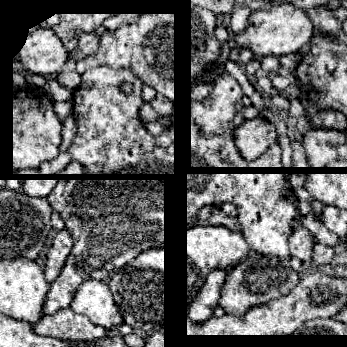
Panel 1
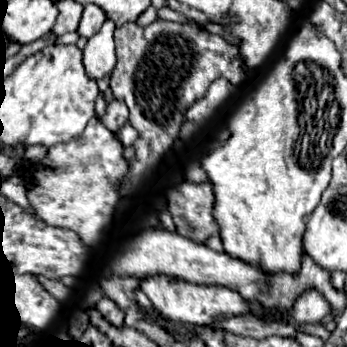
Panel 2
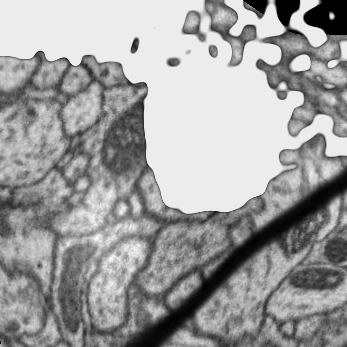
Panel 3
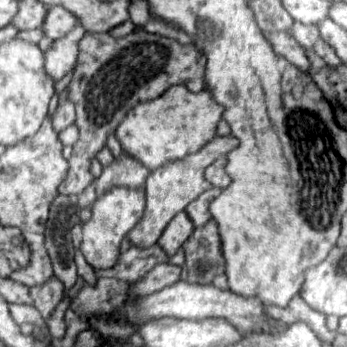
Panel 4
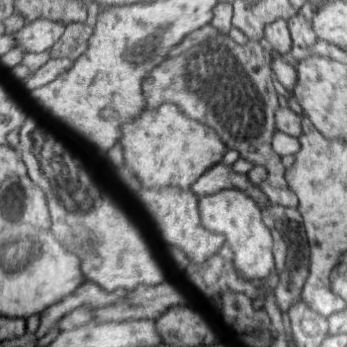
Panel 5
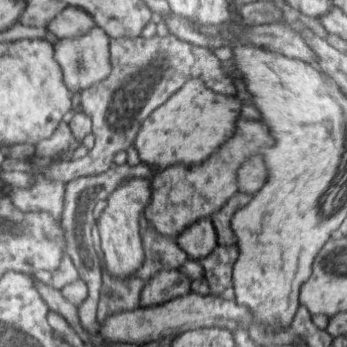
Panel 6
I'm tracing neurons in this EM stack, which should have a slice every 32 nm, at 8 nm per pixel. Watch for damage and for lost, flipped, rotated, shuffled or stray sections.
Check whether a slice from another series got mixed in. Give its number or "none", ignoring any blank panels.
1

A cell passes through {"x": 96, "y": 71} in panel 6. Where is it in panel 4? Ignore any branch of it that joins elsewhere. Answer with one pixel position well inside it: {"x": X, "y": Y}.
{"x": 63, "y": 57}

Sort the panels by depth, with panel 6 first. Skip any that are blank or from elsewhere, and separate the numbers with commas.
6, 3, 2, 4, 5

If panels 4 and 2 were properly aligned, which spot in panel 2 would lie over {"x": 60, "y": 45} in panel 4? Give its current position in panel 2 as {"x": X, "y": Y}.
{"x": 98, "y": 40}

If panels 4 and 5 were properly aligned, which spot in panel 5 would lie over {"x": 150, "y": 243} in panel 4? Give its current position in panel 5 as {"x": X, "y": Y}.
{"x": 197, "y": 257}

